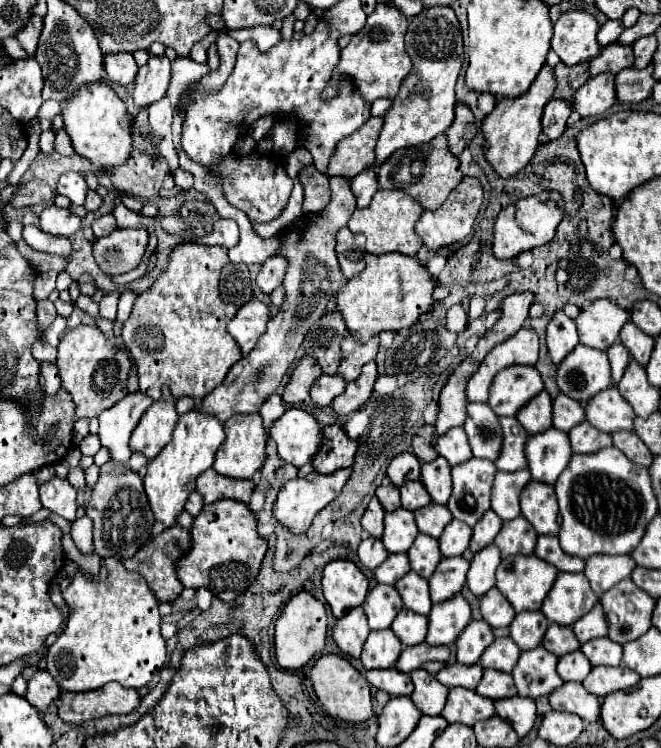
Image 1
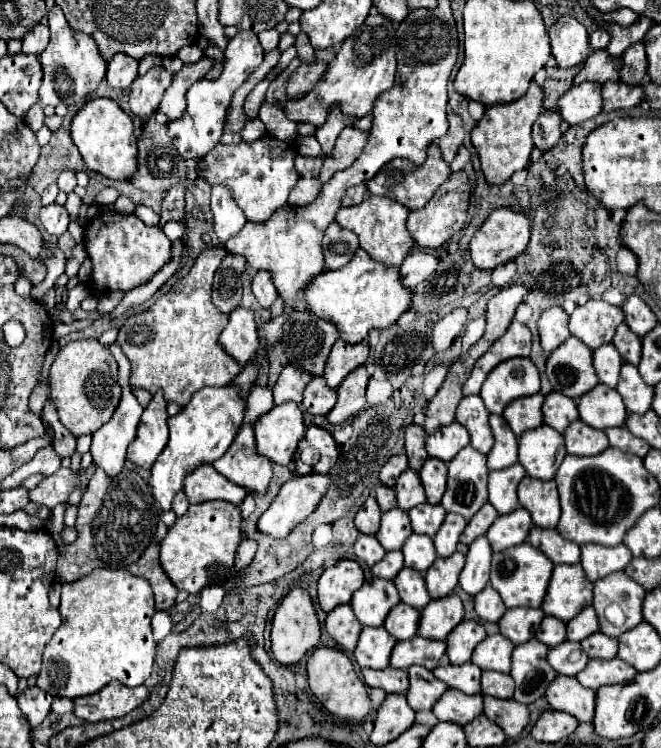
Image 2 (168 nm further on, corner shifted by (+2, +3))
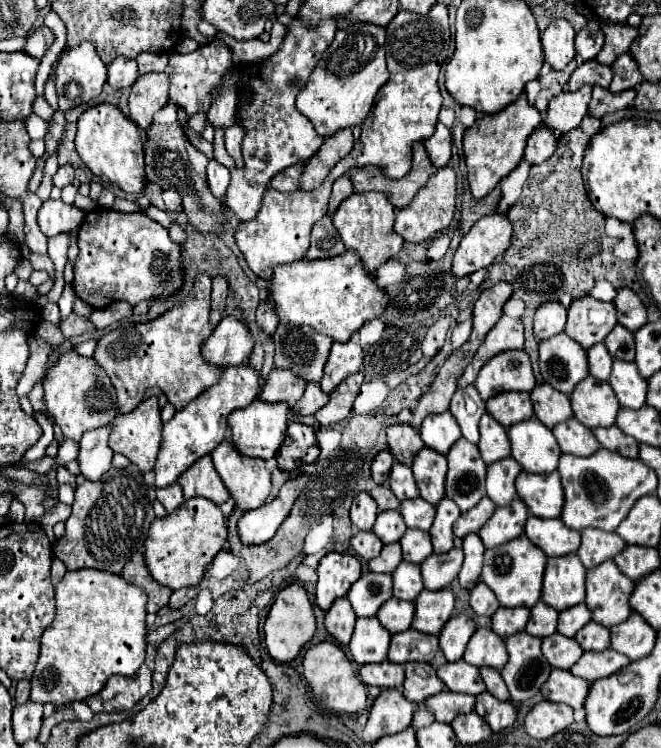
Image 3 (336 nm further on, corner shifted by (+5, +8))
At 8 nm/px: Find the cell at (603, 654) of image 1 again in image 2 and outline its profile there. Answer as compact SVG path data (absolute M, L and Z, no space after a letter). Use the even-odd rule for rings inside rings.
M602 632L592 634L590 638L582 640L580 644L582 644L584 652L588 654L588 658L610 660L610 658L616 656L616 652L618 652L618 642L616 642L616 638L610 638L610 636L606 636L606 634L602 634Z

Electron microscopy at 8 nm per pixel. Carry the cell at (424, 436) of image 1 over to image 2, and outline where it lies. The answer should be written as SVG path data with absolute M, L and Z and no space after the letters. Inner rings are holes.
M410 424L406 428L406 444L404 446L406 446L406 456L408 456L412 470L420 470L422 464L426 462L426 458L428 458L424 442L426 442L424 428L418 426L418 424Z

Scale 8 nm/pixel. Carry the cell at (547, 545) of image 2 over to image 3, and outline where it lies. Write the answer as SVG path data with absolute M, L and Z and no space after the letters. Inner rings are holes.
M529 517L525 525L525 535L549 557L561 557L567 553L575 553L579 549L581 535L579 531L571 531L557 519L541 519Z

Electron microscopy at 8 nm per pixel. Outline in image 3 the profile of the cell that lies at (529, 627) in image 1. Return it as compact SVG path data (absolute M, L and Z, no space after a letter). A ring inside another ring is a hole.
M499 607L499 611L491 617L493 631L503 639L523 631L525 625L527 625L527 619L529 619L529 609L527 607L513 607L513 609Z

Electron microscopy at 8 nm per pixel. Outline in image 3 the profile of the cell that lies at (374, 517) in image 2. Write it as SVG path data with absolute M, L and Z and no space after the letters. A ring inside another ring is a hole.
M357 493L351 505L351 521L361 531L371 531L377 519L377 503L369 493Z

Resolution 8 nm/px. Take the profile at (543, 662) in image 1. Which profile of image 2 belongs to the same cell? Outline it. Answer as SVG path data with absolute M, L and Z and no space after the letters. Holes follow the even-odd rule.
M536 638L528 640L526 644L518 644L514 648L514 654L512 654L512 670L510 670L510 676L516 682L514 700L524 702L524 704L530 704L530 702L538 700L540 696L544 696L548 684L556 678L556 672L554 672L554 668L550 668L546 656L548 656L548 646L542 644L540 640L536 640Z

